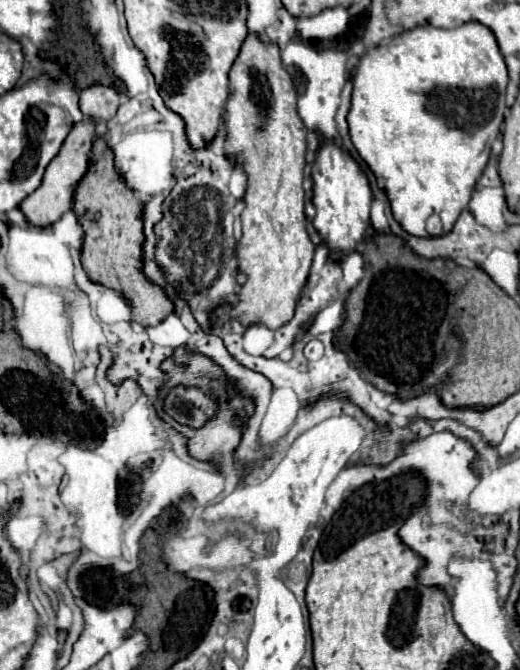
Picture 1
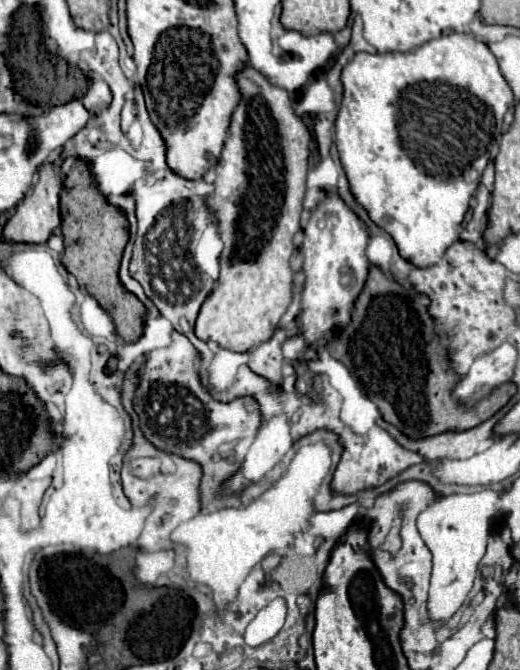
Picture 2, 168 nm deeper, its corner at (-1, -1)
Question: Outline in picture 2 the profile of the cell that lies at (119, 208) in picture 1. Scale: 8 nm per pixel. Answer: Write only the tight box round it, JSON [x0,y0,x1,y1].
[60,158,148,342]

